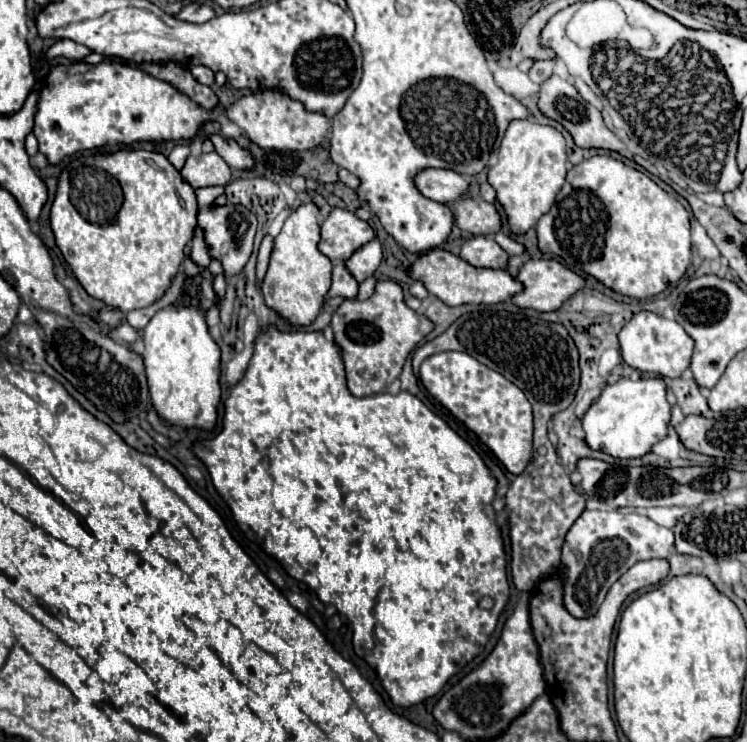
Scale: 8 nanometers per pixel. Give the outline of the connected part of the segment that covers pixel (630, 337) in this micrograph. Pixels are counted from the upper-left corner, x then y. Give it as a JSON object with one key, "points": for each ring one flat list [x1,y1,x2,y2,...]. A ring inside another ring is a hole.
{"points":[[639,312,633,316,631,322,623,326,619,332,619,344,621,344,621,354,623,360,639,370,639,372,649,372,657,374,663,378,677,378,683,374,683,370,689,368,691,364,691,354,693,354,694,340,677,324,675,320,667,320,659,314,653,312]]}

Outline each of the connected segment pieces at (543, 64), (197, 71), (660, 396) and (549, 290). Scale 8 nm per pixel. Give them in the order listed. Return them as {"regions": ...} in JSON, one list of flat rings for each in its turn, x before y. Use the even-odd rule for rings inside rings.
{"regions":[[[537,60,531,70,529,70,529,78,537,84,541,84,543,80,547,80,553,74,553,60]],[[193,66,191,72,193,72,193,76,195,76,201,84,207,84,207,86,213,86,213,84,215,84,215,74,213,74,207,66]],[[621,378,609,384,599,400,581,418,585,442,593,450,607,452,615,458,641,458,667,436,671,420,671,404,667,402,667,386,663,378]],[[553,258,527,260,517,278,523,282,525,290,521,294,513,296,511,302,521,308,531,308,531,310,539,310,539,312,553,312,553,310,561,308,561,304,565,300,569,300,569,296,573,296,573,292,579,292,585,286,585,280,579,274,571,272,569,268,565,268,561,262,557,262]]]}

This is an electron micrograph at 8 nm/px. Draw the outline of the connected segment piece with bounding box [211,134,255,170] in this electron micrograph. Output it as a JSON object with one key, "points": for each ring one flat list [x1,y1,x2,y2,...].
{"points":[[213,134,211,140,213,140,213,144,215,144,215,152,217,152,219,156,223,156,225,162,227,162,231,168,235,168,235,170,251,170,251,168,255,166,253,154,251,154,249,150,241,148,235,140,231,140,231,144,229,144,225,138,221,138,221,136,217,136,217,134]]}

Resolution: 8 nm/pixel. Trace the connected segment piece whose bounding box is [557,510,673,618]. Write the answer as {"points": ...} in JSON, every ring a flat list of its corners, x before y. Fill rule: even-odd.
{"points":[[585,510,569,528,563,548,561,548,561,564,559,576,563,580,563,600,565,608,575,618,593,616,601,602,605,600,611,584,627,572,639,560,651,558,667,558,673,548,673,532,649,520,647,516,629,512,601,512,601,510]]}

